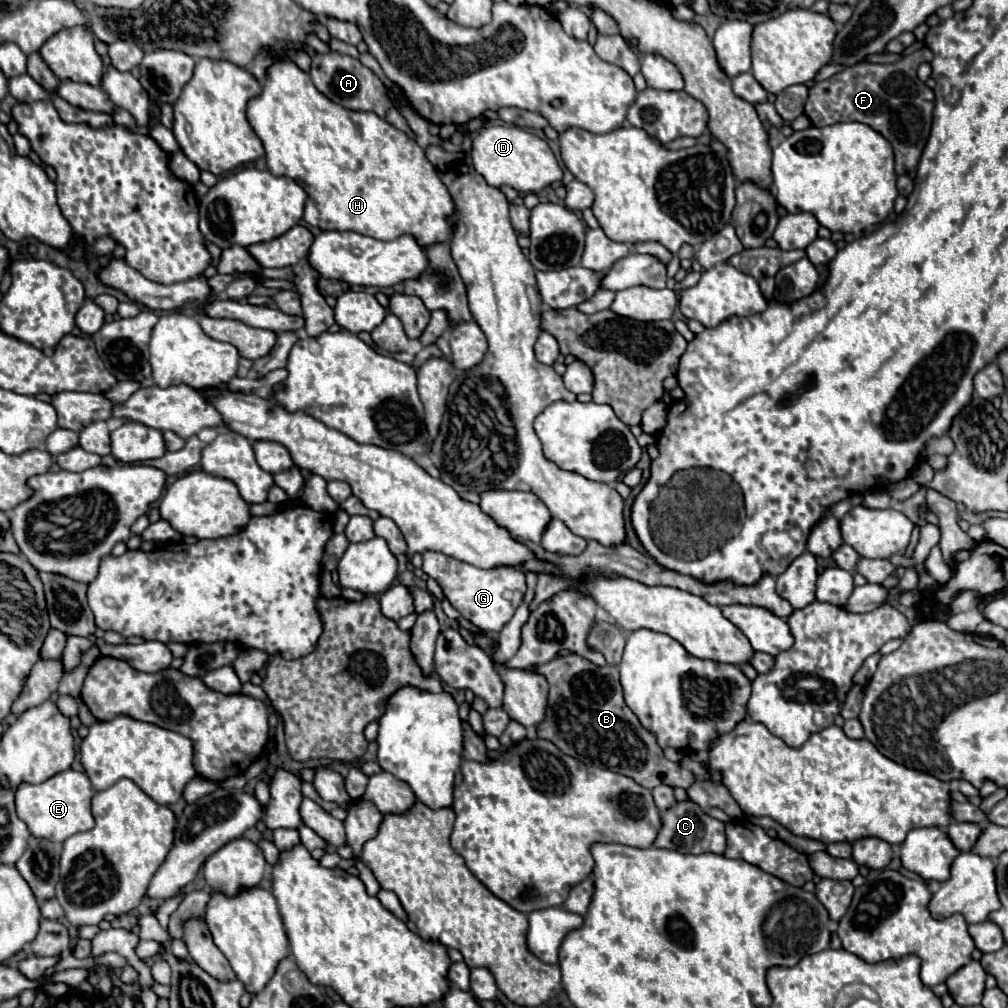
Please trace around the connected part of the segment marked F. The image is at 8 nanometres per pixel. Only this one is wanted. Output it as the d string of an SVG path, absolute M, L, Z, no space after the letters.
M923 47L923 49L913 51L907 57L899 59L897 63L883 63L883 65L857 63L853 67L847 67L845 71L829 77L825 81L819 81L815 87L809 89L809 99L805 103L805 115L811 119L811 123L815 127L827 127L827 125L841 123L841 121L859 121L859 123L873 127L877 133L881 133L891 143L891 147L895 151L895 173L897 175L913 173L917 169L921 151L929 137L931 113L933 113L933 105L935 105L933 91L917 79L917 67L923 61L931 61L931 59L933 59L933 53L927 47Z

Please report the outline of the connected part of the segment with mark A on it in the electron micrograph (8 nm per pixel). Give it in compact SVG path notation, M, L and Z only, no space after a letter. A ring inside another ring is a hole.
M313 53L313 65L309 71L317 91L321 91L329 101L345 107L345 109L353 109L353 111L371 111L377 113L381 119L385 119L387 111L393 107L387 89L383 85L383 81L369 69L365 67L359 59L353 59L349 55L341 55L341 53Z

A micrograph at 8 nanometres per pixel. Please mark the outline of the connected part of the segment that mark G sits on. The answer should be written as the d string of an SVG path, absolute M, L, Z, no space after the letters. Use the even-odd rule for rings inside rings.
M425 551L421 557L423 557L423 571L441 585L449 603L465 619L469 619L471 623L489 633L501 631L501 627L509 623L509 619L513 617L515 609L523 603L525 573L517 571L517 567L491 567L489 571L485 571L435 551Z

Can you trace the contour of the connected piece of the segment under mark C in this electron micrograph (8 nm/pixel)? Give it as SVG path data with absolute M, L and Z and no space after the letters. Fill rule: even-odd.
M685 801L685 803L675 803L675 807L667 809L661 813L661 833L655 841L655 847L659 849L671 849L671 851L679 851L679 853L693 853L699 849L699 853L717 853L721 855L725 851L725 825L709 815L705 815L705 811L693 803L693 801Z

